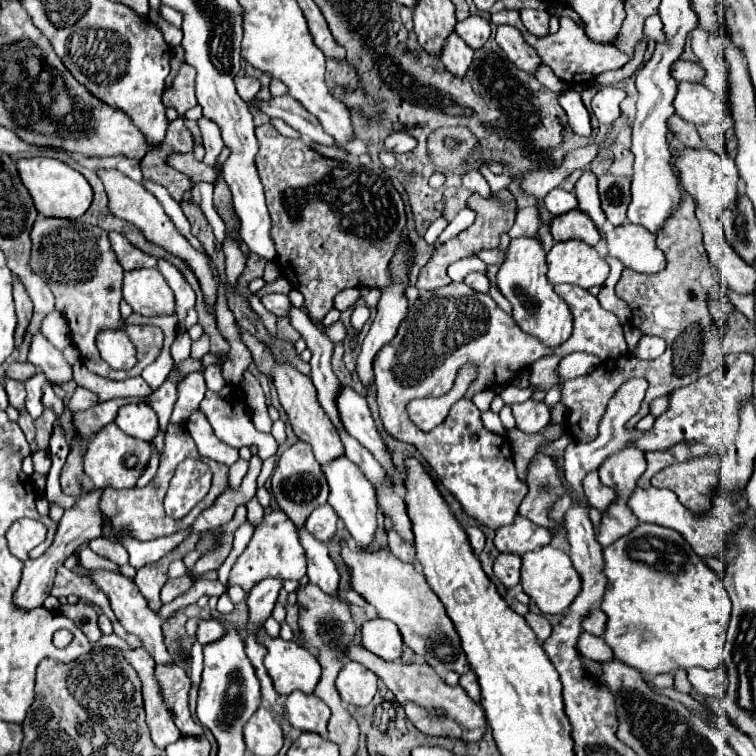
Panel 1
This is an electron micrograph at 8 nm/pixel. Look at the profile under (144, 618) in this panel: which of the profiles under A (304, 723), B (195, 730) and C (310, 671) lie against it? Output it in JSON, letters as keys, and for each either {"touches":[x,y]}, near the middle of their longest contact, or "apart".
{"A":"apart","B":{"touches":[165,665]},"C":"apart"}

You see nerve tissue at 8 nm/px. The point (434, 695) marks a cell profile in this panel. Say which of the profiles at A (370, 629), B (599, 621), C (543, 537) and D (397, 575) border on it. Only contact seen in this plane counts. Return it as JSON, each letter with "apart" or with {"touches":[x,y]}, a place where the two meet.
{"A":{"touches":[377,654]},"B":"apart","C":"apart","D":{"touches":[432,667]}}

